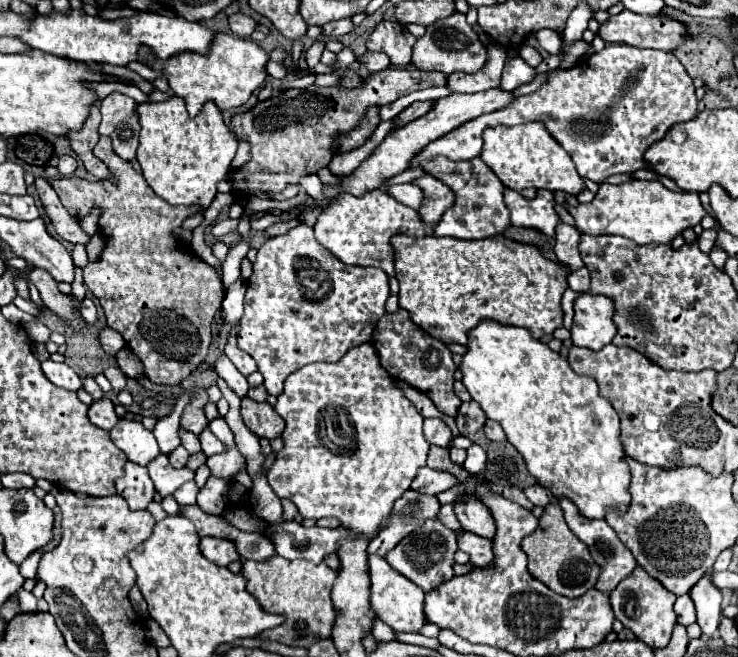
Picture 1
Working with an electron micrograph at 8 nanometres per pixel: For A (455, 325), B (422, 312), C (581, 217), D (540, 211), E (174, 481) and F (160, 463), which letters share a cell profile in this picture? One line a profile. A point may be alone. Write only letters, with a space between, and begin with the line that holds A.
A B
C
D
E F

